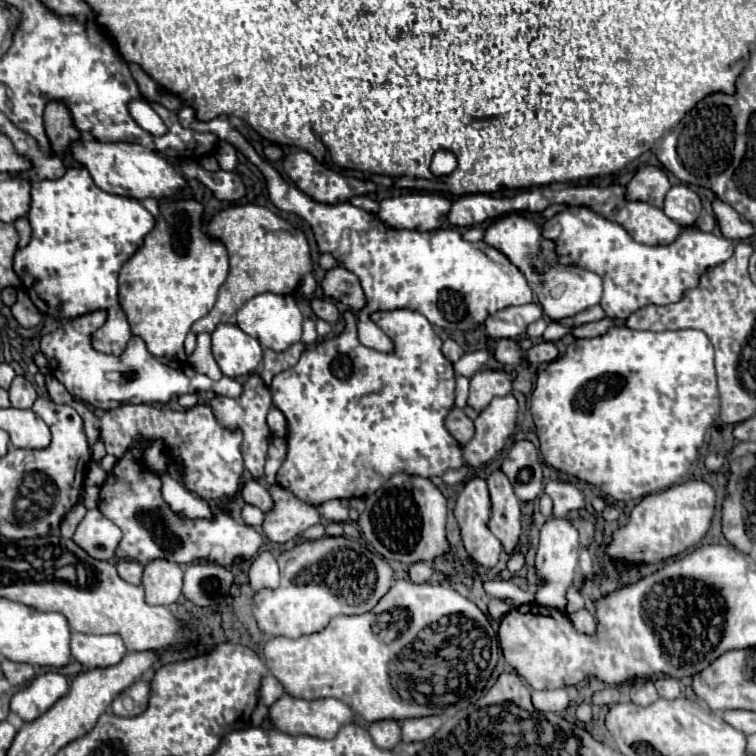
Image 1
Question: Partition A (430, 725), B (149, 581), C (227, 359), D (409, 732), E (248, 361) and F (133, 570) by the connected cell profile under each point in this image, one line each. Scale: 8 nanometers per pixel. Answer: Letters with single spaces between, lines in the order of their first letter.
A D
B
C E
F

